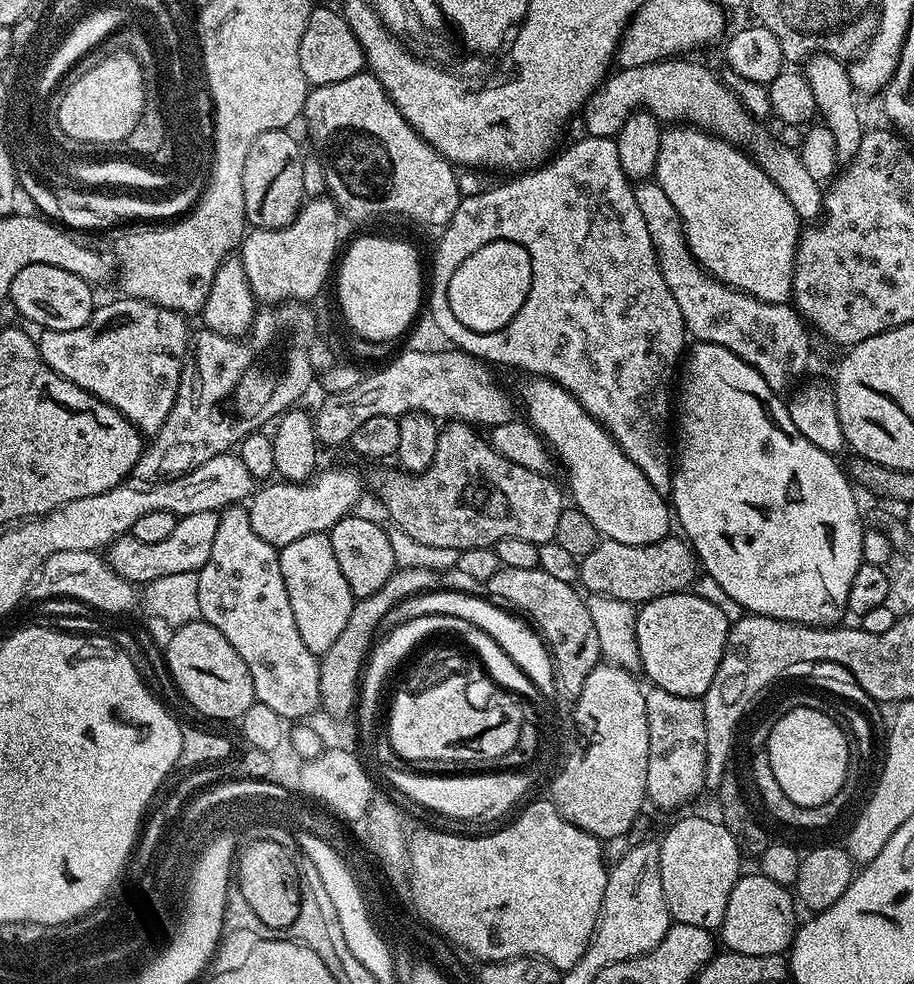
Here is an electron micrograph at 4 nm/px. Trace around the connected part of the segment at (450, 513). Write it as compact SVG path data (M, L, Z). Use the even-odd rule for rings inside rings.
M463 422L445 423L440 429L438 450L434 450L434 462L430 462L430 466L425 472L413 474L411 472L405 472L396 466L393 466L393 468L384 468L388 466L377 467L380 469L373 474L372 484L370 480L370 488L375 497L385 504L389 521L391 521L395 527L402 529L410 538L430 547L448 547L459 550L466 548L490 548L495 546L502 538L523 538L525 542L534 542L535 544L542 545L556 539L558 518L563 514L566 507L566 496L562 491L561 485L559 488L554 481L548 480L552 478L549 478L545 473L531 472L530 470L526 470L526 466L518 466L514 462L502 458L502 454L498 454L498 450L494 450L487 439L485 439L483 435L479 436L476 432L479 431L471 424Z

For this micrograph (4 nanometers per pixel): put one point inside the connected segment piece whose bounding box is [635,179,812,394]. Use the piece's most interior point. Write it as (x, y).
(771, 338)

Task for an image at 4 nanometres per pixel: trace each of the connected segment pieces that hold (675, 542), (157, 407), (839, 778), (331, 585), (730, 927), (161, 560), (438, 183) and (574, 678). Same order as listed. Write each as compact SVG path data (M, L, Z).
M669 534L653 544L601 539L600 545L580 560L579 583L584 584L583 591L593 596L622 598L622 602L639 606L666 594L691 589L698 579L698 557L687 539L675 535Z
M132 297L119 299L113 304L99 305L92 313L90 322L86 322L86 326L78 326L78 330L41 331L41 336L38 336L40 353L46 366L53 368L59 376L114 406L114 410L121 412L142 434L155 434L164 425L177 398L184 357L190 342L190 328L187 328L187 319L181 313Z
M793 708L773 726L766 751L774 778L778 780L778 786L782 786L786 798L798 806L813 808L834 798L849 779L849 747L845 729L840 728L827 711Z
M311 532L306 538L298 538L298 542L279 549L279 554L282 582L286 582L286 594L290 594L290 610L294 610L298 634L302 634L306 650L323 654L334 646L338 634L342 634L354 603L350 586L338 567L338 558L334 558L331 535Z
M759 874L741 875L734 890L730 890L730 902L726 902L724 921L718 929L719 939L727 951L738 954L787 953L798 927L796 908L797 901L785 885Z
M203 512L202 514L190 514L177 519L173 532L163 542L138 542L131 534L120 536L106 549L106 559L110 567L122 578L135 586L143 586L154 578L166 578L166 574L186 574L187 572L199 572L202 566L210 558L210 549L214 547L214 534L218 534L220 512Z
M365 70L354 74L354 78L345 78L343 82L330 82L329 84L317 84L311 89L304 103L302 120L308 123L308 132L312 135L312 140L316 143L315 150L319 158L323 161L325 168L325 178L328 183L327 195L335 200L336 207L340 209L345 217L348 216L352 220L376 220L379 216L405 216L408 220L417 220L420 224L425 224L428 228L436 228L435 230L443 230L450 222L450 218L454 218L454 210L458 210L462 199L462 191L460 192L460 180L456 177L457 169L452 161L447 160L441 152L436 151L412 128L410 122L406 120L398 106L394 104L388 92L382 86L382 82L378 82L378 78L372 75L371 71Z
M500 567L494 578L487 580L486 588L489 597L511 606L531 621L552 654L556 669L555 695L568 702L576 701L582 694L582 686L586 686L586 674L590 674L590 670L594 670L602 660L598 633L590 618L587 599L579 591L576 593L573 585L555 579L539 567L530 570Z

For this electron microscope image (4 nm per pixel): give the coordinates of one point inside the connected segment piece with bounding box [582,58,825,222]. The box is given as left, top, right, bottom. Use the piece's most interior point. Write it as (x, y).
(675, 90)

